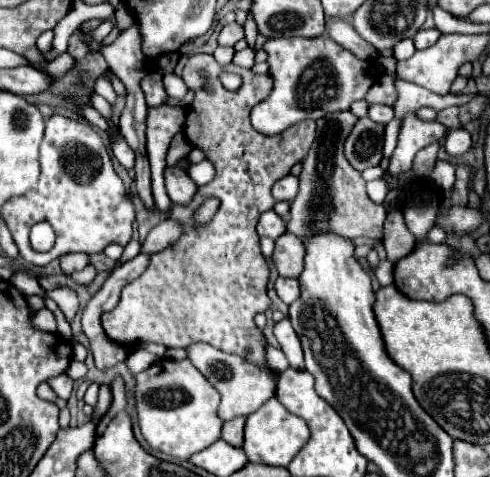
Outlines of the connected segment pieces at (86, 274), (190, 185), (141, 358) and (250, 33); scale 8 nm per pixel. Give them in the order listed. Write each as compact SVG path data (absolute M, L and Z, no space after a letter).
M88 264L88 268L72 274L72 278L74 278L78 284L90 284L90 282L94 280L94 276L96 276L96 268L94 268L92 264Z
M168 166L164 170L166 180L166 192L174 204L188 204L196 192L196 184L186 174L186 170L178 166Z
M134 350L130 352L130 356L126 358L126 364L128 364L128 372L130 374L138 374L142 370L146 370L152 362L156 362L158 356L146 352L146 350Z
M251 14L247 15L246 23L244 25L245 39L248 43L248 46L254 49L255 41L257 38L256 24Z

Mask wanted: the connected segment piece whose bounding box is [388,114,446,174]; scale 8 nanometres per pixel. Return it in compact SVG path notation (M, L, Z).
M408 114L404 118L404 126L400 130L400 136L398 136L398 146L390 158L390 168L388 172L394 172L394 174L400 174L400 172L406 172L412 168L412 160L416 156L416 152L428 144L440 138L444 138L444 130L446 128L438 128L442 124L438 124L436 120L432 122L422 122L416 118L416 114Z

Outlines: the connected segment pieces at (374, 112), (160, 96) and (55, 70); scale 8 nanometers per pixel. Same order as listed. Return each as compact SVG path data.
M374 104L374 106L370 106L370 110L368 110L368 116L370 116L374 122L378 122L378 124L384 124L384 126L386 126L386 124L392 120L394 112L392 112L392 108L390 108L390 106Z
M148 74L142 80L142 90L146 96L148 106L160 106L168 98L164 86L162 86L162 74Z
M64 52L64 54L60 54L60 56L56 56L50 64L48 64L48 70L52 70L52 74L56 74L58 78L60 76L64 76L64 72L72 66L72 56L68 54L68 52Z

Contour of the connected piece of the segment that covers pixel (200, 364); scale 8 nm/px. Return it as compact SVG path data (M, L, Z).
M204 342L190 344L186 348L186 352L188 352L188 360L220 392L222 402L218 406L218 416L224 422L228 422L236 416L250 416L252 412L256 412L264 404L264 400L268 400L276 392L276 384L270 380L270 376L266 372L262 372L258 366L246 362L244 358L240 358L236 354L226 354L222 350L212 348L210 344L204 344Z

